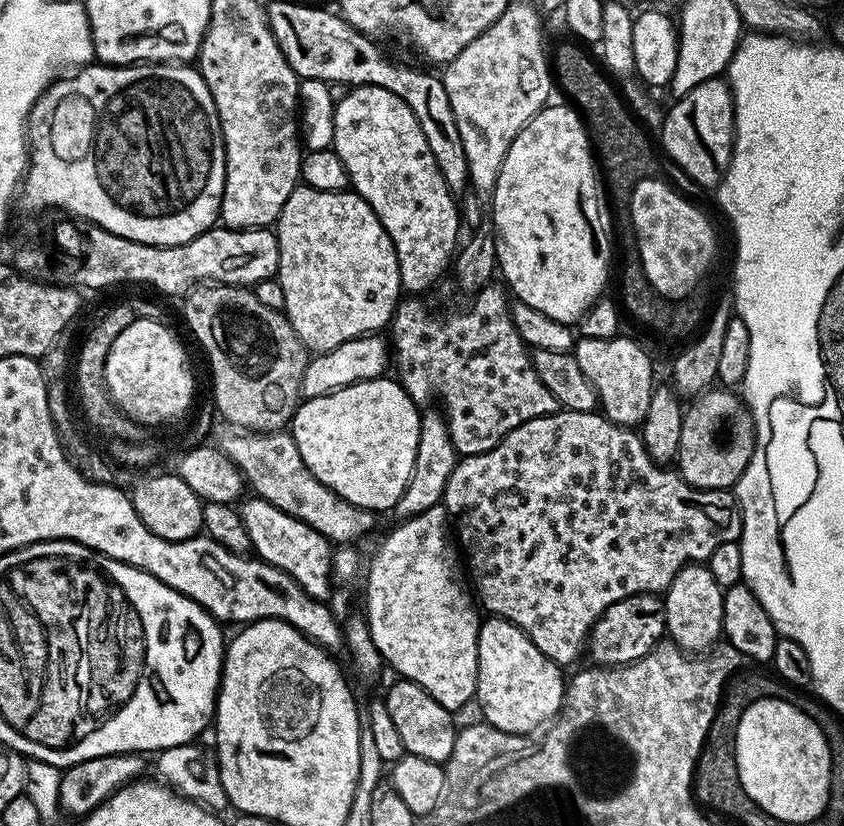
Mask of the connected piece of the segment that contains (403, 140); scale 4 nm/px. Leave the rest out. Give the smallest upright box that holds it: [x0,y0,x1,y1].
[331,85,462,294]

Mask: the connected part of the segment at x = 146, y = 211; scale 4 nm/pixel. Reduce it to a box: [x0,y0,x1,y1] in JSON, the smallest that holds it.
[22,62,226,246]

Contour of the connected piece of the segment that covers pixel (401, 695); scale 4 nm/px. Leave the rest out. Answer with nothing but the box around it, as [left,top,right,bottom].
[383,679,458,764]

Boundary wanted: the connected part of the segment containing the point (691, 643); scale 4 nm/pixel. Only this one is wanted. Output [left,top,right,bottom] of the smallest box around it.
[662,563,724,654]

